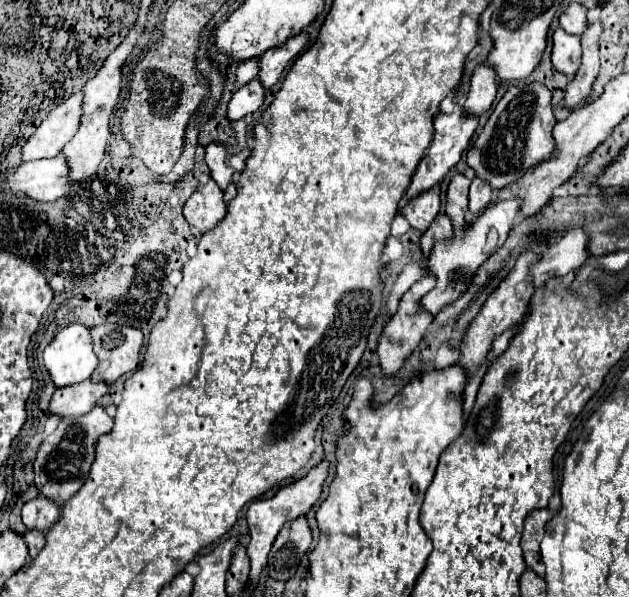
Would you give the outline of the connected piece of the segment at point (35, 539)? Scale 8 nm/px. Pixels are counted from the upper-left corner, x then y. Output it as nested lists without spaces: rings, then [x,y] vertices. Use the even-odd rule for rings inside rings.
[[[28,530],[28,532],[24,534],[24,542],[26,542],[26,546],[28,546],[30,558],[36,558],[38,552],[40,552],[40,550],[44,548],[44,544],[46,544],[44,534],[38,532],[38,530]]]

